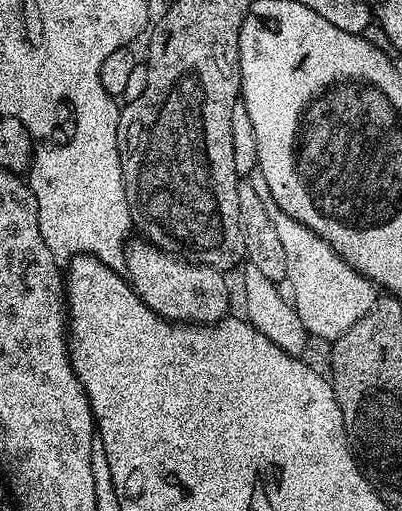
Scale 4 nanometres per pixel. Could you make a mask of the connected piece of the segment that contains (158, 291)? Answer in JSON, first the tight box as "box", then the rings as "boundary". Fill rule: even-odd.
{"box":[123,239,232,324],"boundary":[[[128,239],[123,250],[123,268],[126,279],[145,306],[167,320],[184,324],[215,324],[232,311],[231,288],[220,269],[188,262],[173,252],[161,250],[150,240]]]}

